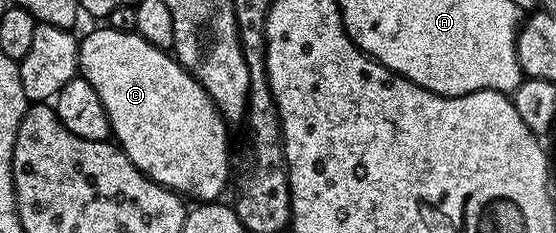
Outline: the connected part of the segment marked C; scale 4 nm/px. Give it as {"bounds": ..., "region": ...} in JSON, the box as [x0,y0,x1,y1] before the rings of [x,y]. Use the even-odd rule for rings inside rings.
{"bounds":[78,24,232,204],"region":[[[104,24],[101,30],[92,30],[85,38],[81,37],[78,45],[79,77],[85,78],[90,88],[98,92],[98,100],[102,100],[102,108],[106,108],[115,145],[146,177],[175,194],[188,200],[196,198],[192,200],[200,204],[217,201],[228,186],[228,169],[232,166],[232,158],[228,155],[230,126],[202,84],[198,84],[198,80],[194,80],[169,51],[150,44],[150,40],[135,32],[118,32]]]}

